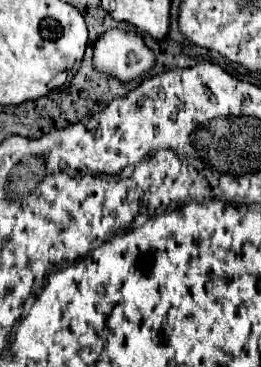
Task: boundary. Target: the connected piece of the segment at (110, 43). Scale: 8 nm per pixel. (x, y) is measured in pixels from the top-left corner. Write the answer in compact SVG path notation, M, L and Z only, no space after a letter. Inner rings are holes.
M120 29L106 31L96 43L94 43L94 67L106 75L118 77L122 83L128 83L136 77L146 75L154 67L154 53L144 45L142 37L136 33L126 33Z

